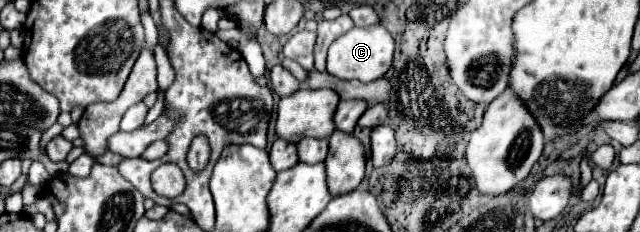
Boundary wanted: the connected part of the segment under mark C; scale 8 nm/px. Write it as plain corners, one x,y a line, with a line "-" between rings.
355,26
329,46
327,72
341,80
371,82
371,80
383,78
393,64
393,50
395,50
393,36
383,26
367,26
367,28

